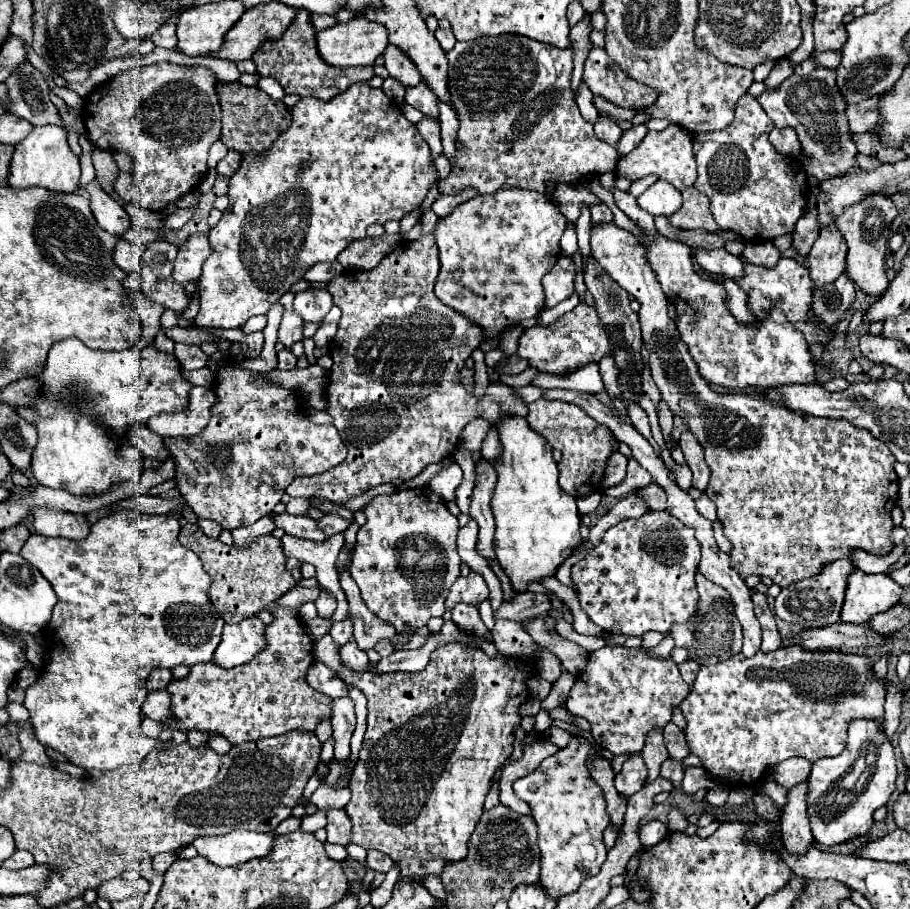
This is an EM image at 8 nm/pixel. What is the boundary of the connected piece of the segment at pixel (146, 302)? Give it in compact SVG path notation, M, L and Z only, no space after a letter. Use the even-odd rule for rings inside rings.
M141 293L141 297L139 297L137 303L135 303L135 309L137 309L137 313L139 313L141 319L143 319L143 333L141 333L139 341L135 343L135 347L137 347L137 349L145 349L145 347L153 345L155 335L157 335L159 329L161 329L161 327L159 327L159 317L161 317L161 313L165 311L165 307L159 305L159 303L155 303L155 301L151 301L149 297L145 297L145 295Z

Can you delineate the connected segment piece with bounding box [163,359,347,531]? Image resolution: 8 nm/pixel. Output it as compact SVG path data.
M229 359L215 373L215 397L217 399L211 407L211 421L199 435L163 437L163 443L175 461L175 481L181 497L197 517L217 521L227 531L251 525L257 519L269 515L295 477L323 473L339 465L347 455L347 447L343 445L333 425L311 423L301 413L301 401L295 389L283 389L263 379L261 373L237 369L229 365Z

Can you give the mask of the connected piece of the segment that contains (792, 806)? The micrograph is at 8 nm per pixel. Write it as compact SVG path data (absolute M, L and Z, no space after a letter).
M807 781L795 785L787 793L787 803L781 813L781 831L783 843L791 853L805 853L807 845L811 845L813 835L807 821Z

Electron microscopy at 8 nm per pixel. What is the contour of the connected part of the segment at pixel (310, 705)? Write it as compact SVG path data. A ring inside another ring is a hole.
M295 585L289 593L271 603L271 611L275 607L289 609L273 611L275 621L267 625L267 649L245 665L223 669L211 661L199 663L191 667L185 679L173 679L171 669L153 669L147 679L147 689L157 691L167 687L171 695L173 719L169 719L165 725L185 733L191 729L215 733L225 737L231 745L283 735L293 729L315 731L315 725L321 719L331 717L331 699L313 691L305 681L307 667L313 663L313 643L311 637L307 637L305 625L297 617L297 611L293 609L299 609L307 601L315 601L319 593L321 591L317 587L303 589Z

